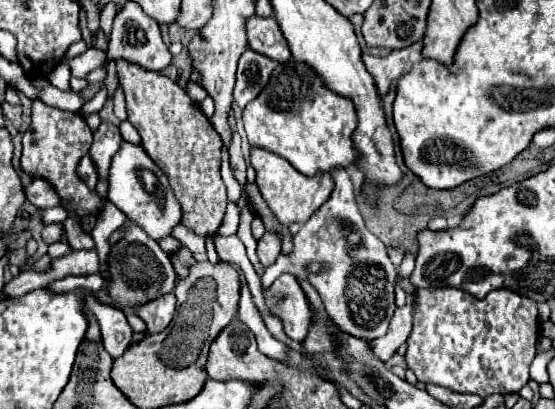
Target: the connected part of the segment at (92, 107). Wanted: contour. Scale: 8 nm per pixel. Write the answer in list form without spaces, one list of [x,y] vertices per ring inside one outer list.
[[[105,87],[101,88],[100,93],[96,93],[96,97],[94,97],[92,101],[87,101],[84,104],[84,107],[80,109],[80,113],[82,113],[84,117],[88,117],[88,115],[92,115],[92,113],[98,113],[98,111],[103,108],[107,97],[107,89]]]

